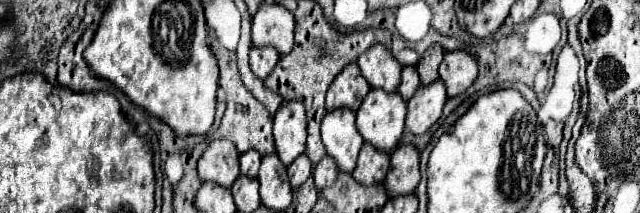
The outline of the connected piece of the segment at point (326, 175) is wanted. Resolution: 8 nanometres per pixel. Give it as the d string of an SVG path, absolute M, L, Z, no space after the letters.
M324 156L316 166L314 166L314 182L316 182L316 188L326 188L328 184L332 184L336 180L336 174L338 174L338 168L334 164L334 160L330 156Z

